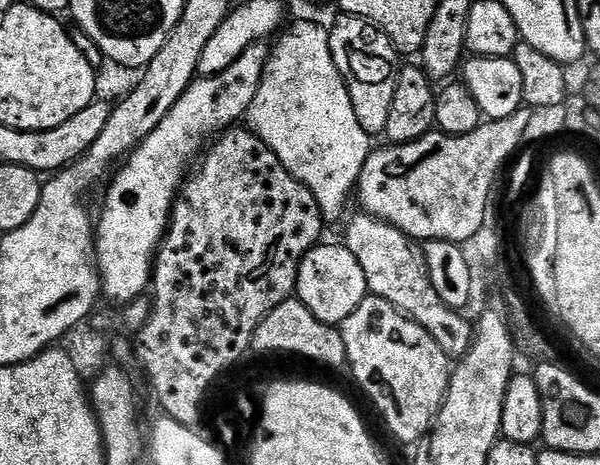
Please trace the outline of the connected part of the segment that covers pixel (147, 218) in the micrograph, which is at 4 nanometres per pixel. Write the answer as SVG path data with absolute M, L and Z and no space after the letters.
M257 42L244 51L236 64L224 68L224 72L191 82L184 96L172 104L172 112L117 167L112 181L105 187L106 199L102 211L99 214L97 211L94 232L100 290L114 301L111 303L125 304L147 293L158 247L168 233L170 212L192 163L199 157L198 146L205 147L215 136L245 119L252 100L256 100L270 52L266 42Z

